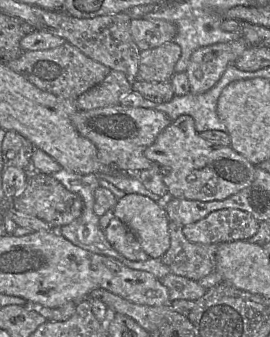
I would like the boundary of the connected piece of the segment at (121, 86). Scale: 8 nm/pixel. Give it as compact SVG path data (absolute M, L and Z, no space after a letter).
M116 70L98 85L92 87L76 99L79 110L92 110L118 105L119 100L131 91L131 82L128 77Z

